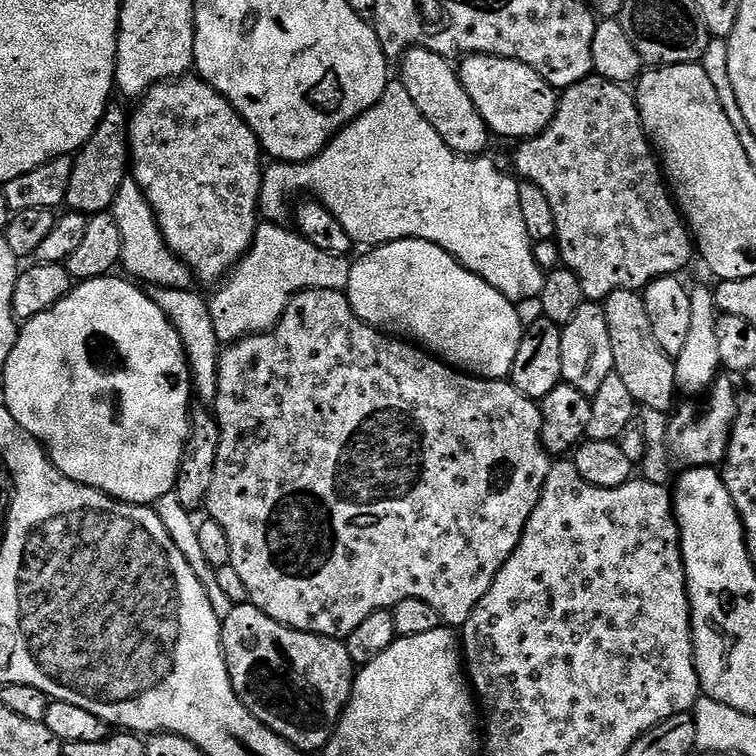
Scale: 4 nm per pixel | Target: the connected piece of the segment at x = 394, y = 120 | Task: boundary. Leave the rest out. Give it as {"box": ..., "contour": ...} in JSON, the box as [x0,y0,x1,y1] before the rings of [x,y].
{"box":[259,82,546,321],"contour":[[[390,82],[382,98],[378,98],[370,110],[341,128],[312,160],[303,160],[297,164],[272,162],[265,167],[260,187],[259,215],[268,222],[283,221],[290,212],[288,199],[303,194],[326,206],[326,210],[330,210],[330,214],[342,222],[342,230],[346,230],[346,234],[350,234],[357,245],[379,246],[395,240],[434,242],[442,246],[442,250],[446,250],[446,254],[453,256],[463,268],[494,286],[494,290],[498,290],[508,300],[516,302],[520,321],[540,320],[543,319],[544,311],[539,295],[546,274],[538,262],[534,262],[533,241],[527,234],[522,218],[519,183],[488,159],[487,155],[459,156],[450,150],[450,146],[438,138],[438,130],[434,130],[418,106],[414,106],[410,94],[406,94],[406,86]]]}

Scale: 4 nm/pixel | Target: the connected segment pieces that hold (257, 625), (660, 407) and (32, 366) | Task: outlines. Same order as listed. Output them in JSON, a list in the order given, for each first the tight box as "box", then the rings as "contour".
[{"box":[220,602,358,754],"contour":[[[249,602],[233,606],[230,614],[223,620],[220,626],[220,645],[224,651],[224,661],[228,667],[230,682],[234,686],[234,694],[242,702],[242,706],[246,706],[246,710],[250,710],[250,714],[254,718],[258,718],[258,722],[265,724],[274,734],[283,738],[287,744],[292,744],[301,754],[316,752],[319,748],[320,751],[327,749],[328,739],[335,732],[336,724],[340,721],[340,715],[344,712],[344,707],[348,705],[348,700],[352,696],[352,686],[356,683],[358,671],[357,665],[352,663],[348,653],[348,645],[343,639],[331,636],[316,636],[312,632],[296,632],[285,624],[274,622],[274,618],[270,618],[265,612],[258,610]]]},{"box":[602,290,678,412],"contour":[[[614,290],[602,301],[606,314],[606,326],[610,326],[610,347],[614,349],[614,374],[622,378],[630,398],[637,405],[652,412],[664,412],[678,396],[675,359],[658,346],[654,329],[650,326],[650,314],[646,314],[646,302],[640,292]]]},{"box":[2,274,194,506],"contour":[[[109,274],[77,283],[64,299],[59,300],[50,310],[27,321],[19,329],[16,345],[8,359],[6,370],[2,373],[2,404],[18,422],[21,430],[33,436],[44,447],[49,458],[56,463],[56,469],[66,474],[66,478],[84,484],[87,488],[96,488],[99,492],[113,496],[115,500],[125,500],[127,504],[152,506],[163,495],[173,492],[176,487],[180,462],[184,459],[184,441],[188,439],[188,403],[194,400],[193,377],[183,343],[174,326],[167,320],[166,314],[154,304],[143,287],[137,286],[131,279],[123,279],[119,280],[116,274]]]}]

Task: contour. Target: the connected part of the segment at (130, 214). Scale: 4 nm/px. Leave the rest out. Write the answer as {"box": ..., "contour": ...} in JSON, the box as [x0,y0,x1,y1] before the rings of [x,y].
{"box":[110,179,193,290],"contour":[[[124,179],[110,211],[118,222],[118,230],[122,230],[120,264],[129,272],[125,272],[129,277],[137,281],[142,280],[140,282],[147,285],[168,286],[180,290],[193,285],[192,272],[166,246],[156,222],[156,215],[152,213],[151,206],[144,201],[144,196],[140,193],[135,180]]]}

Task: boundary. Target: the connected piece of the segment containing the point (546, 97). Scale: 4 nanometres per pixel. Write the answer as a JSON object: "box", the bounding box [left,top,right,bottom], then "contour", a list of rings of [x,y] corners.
{"box":[458,54,557,142],"contour":[[[469,54],[459,61],[458,71],[466,94],[470,94],[474,106],[478,106],[478,114],[482,114],[495,135],[497,132],[500,136],[509,136],[512,142],[526,140],[546,130],[554,118],[557,89],[549,86],[538,73],[522,62],[501,56]]]}

